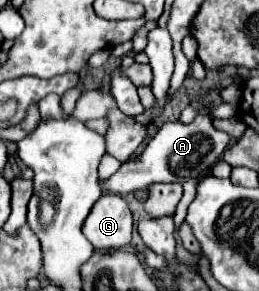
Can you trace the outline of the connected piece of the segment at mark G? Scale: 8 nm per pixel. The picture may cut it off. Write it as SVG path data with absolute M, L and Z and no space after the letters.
M101 195L83 223L83 235L95 249L117 249L131 241L133 217L121 195Z

